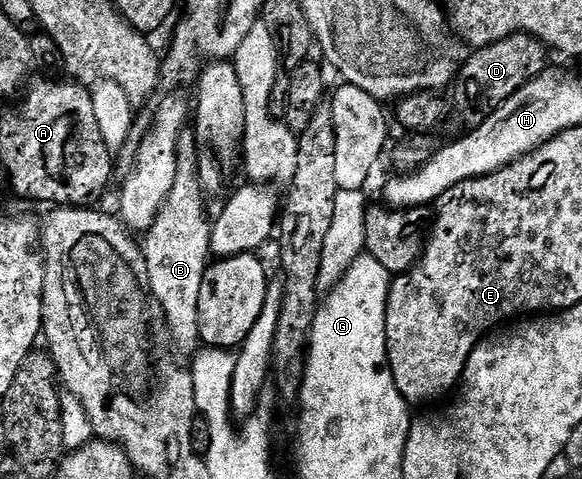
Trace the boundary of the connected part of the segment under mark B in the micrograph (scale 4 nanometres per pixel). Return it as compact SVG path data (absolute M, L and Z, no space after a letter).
M192 131L182 132L177 147L177 173L175 184L171 186L171 194L163 202L155 222L143 236L143 251L147 262L147 278L152 299L161 303L161 312L165 315L165 324L169 327L169 336L173 344L186 358L192 357L201 344L199 334L199 290L203 286L203 278L207 263L210 261L209 234L211 231L210 217L205 217L201 211L205 204L201 201L202 189L199 187L199 141Z

